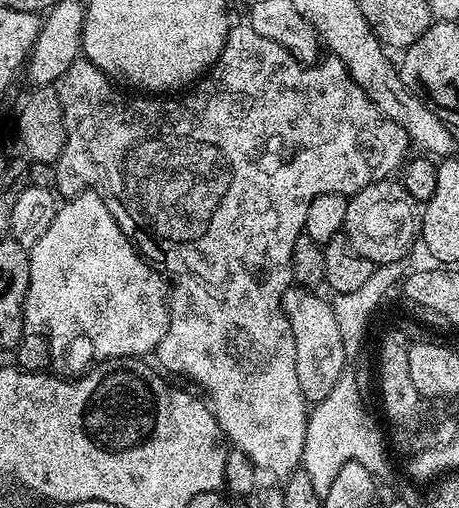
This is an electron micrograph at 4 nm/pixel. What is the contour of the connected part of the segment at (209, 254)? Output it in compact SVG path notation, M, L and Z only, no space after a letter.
M247 23L241 25L233 24L228 31L228 38L224 44L222 55L218 55L216 62L212 64L211 69L195 82L187 91L181 92L179 95L133 95L131 92L125 91L123 88L117 87L114 84L113 78L107 77L98 67L94 67L94 63L90 63L86 59L77 59L74 63L70 63L70 67L66 67L66 71L60 76L58 88L60 90L60 102L64 105L64 122L66 123L66 143L62 147L62 155L54 162L56 166L56 183L54 186L55 192L61 198L77 197L79 193L89 191L103 191L105 194L110 193L123 207L127 215L138 225L144 227L151 233L153 241L162 251L163 259L154 263L155 268L164 274L165 278L170 279L170 316L168 319L168 330L162 339L162 343L157 347L154 357L155 360L160 360L160 365L164 369L169 369L172 373L177 373L180 377L189 377L196 385L201 385L208 392L207 400L210 402L210 408L216 415L216 421L220 424L221 434L225 438L232 440L231 444L238 451L242 451L256 466L261 474L269 473L272 477L281 477L287 479L296 472L301 464L303 455L303 440L306 439L306 429L308 423L309 410L306 408L306 402L302 395L302 387L298 387L298 367L294 359L294 335L288 326L288 319L284 315L282 307L282 295L293 284L292 279L292 256L294 255L294 243L299 239L304 232L304 224L306 223L306 207L310 207L310 203L318 195L330 195L331 193L342 193L351 195L362 191L366 187L370 187L376 181L383 181L391 178L392 173L401 168L406 160L404 152L410 149L408 136L402 131L402 127L398 127L390 119L386 119L382 115L382 111L378 111L378 107L374 107L374 103L366 95L366 91L362 91L362 87L358 85L348 73L346 68L337 57L328 55L319 63L304 63L302 64L294 55L290 55L290 51L286 51L286 47L282 47L278 43L274 43L274 39L266 39L266 35L258 35L258 31L254 31L252 26Z

